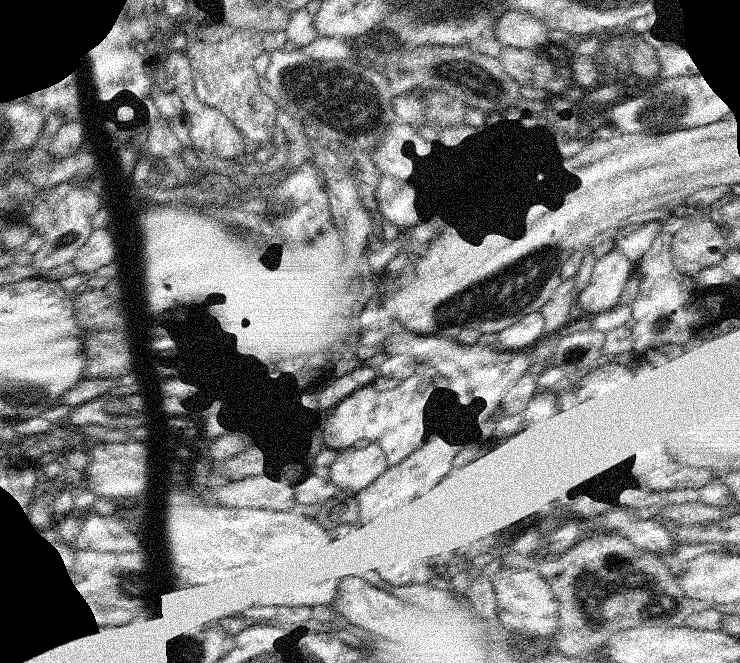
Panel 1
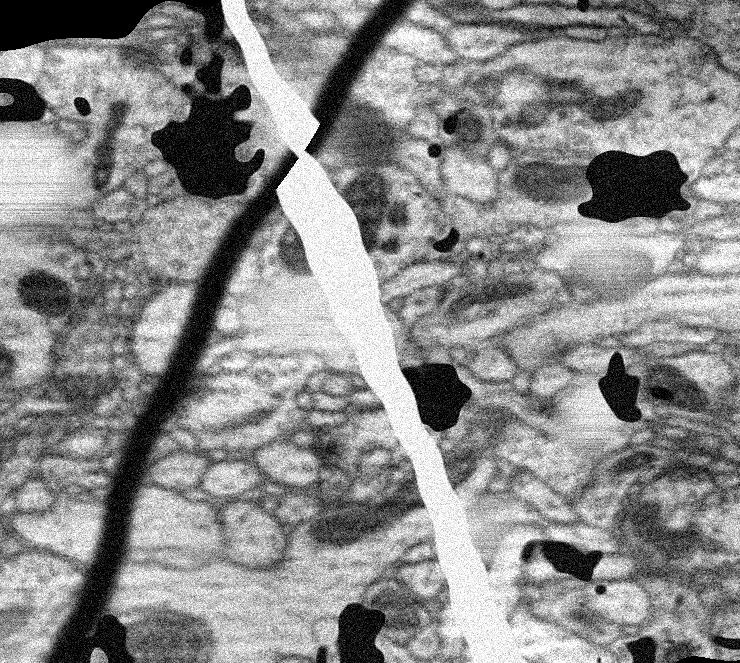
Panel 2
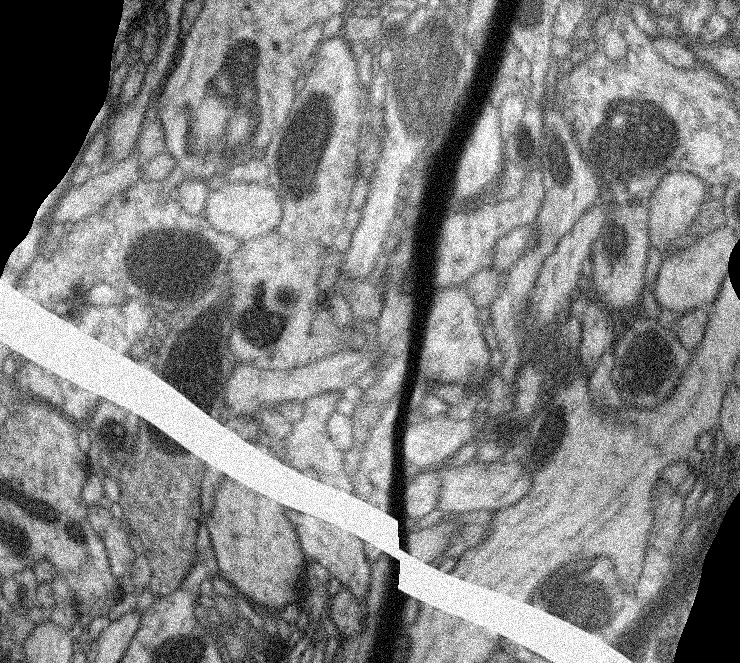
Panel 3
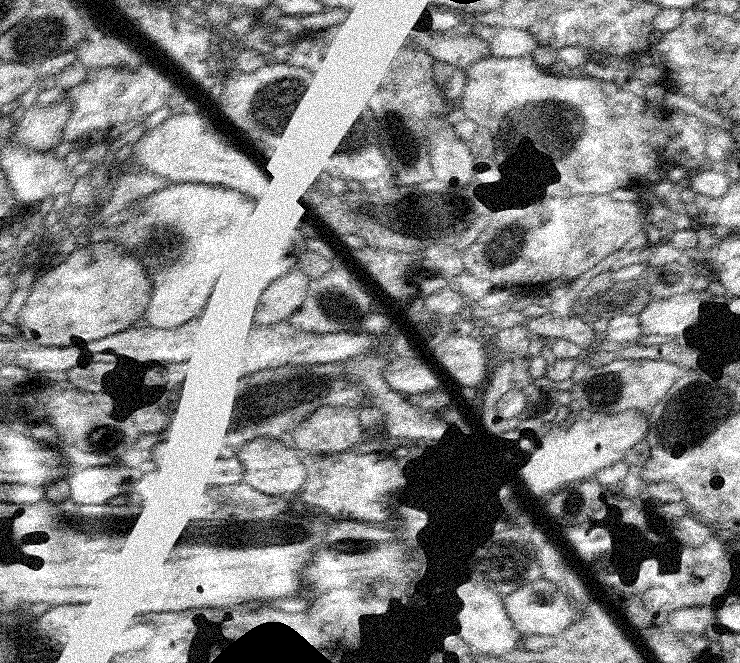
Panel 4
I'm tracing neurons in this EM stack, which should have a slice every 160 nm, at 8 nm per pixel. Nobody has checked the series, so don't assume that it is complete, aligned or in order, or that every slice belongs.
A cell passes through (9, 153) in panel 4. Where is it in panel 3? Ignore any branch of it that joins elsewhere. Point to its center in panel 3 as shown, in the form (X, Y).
(105, 654)

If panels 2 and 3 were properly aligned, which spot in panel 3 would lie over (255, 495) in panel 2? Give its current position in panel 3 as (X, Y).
(466, 470)

